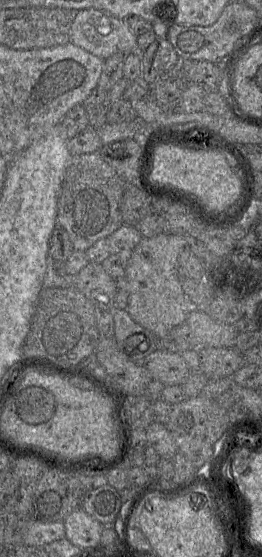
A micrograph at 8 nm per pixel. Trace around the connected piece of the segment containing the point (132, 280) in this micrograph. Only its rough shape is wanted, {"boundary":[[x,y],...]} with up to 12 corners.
{"boundary":[[186,237],[142,238],[126,262],[127,311],[157,338],[191,309]]}

